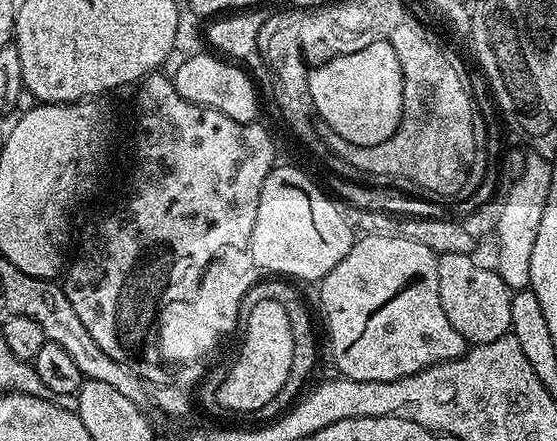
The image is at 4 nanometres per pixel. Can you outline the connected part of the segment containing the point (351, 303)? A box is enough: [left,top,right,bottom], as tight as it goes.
[318,233,466,381]

